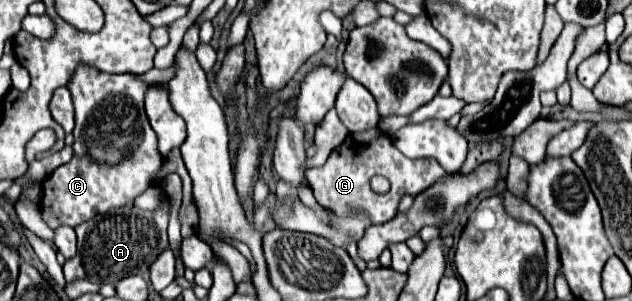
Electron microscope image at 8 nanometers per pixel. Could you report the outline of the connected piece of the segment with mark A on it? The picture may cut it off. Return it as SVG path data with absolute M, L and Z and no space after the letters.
M133 205L123 209L111 209L95 219L75 227L77 231L77 255L65 263L65 279L87 279L93 283L117 283L127 275L149 277L149 265L169 247L167 241L169 207L161 211L143 211Z

